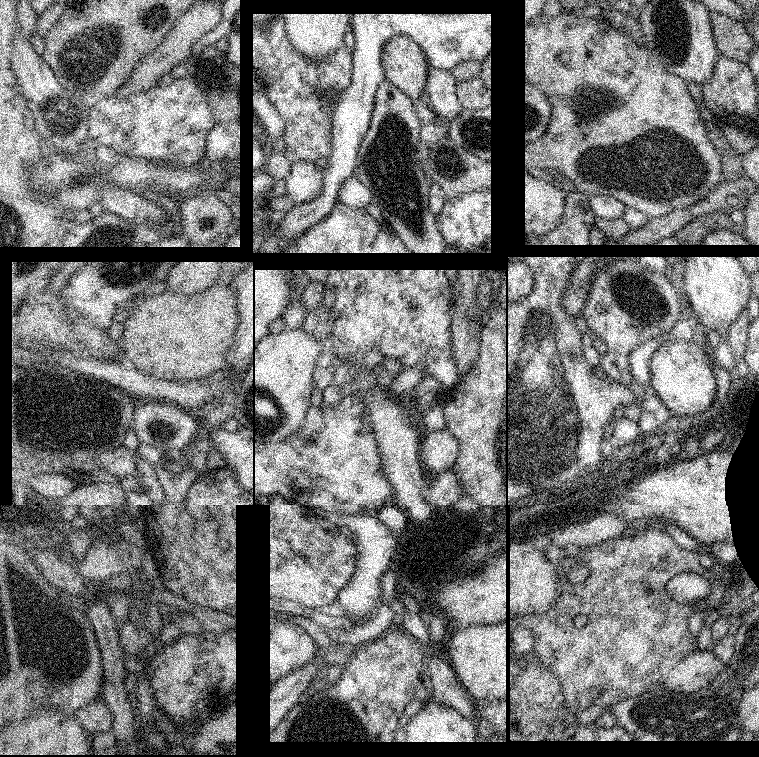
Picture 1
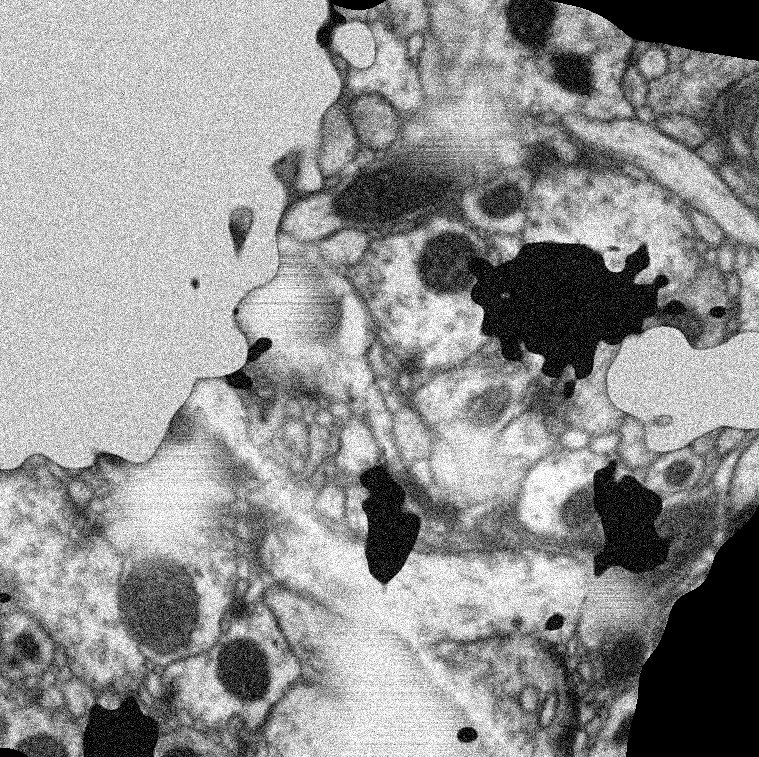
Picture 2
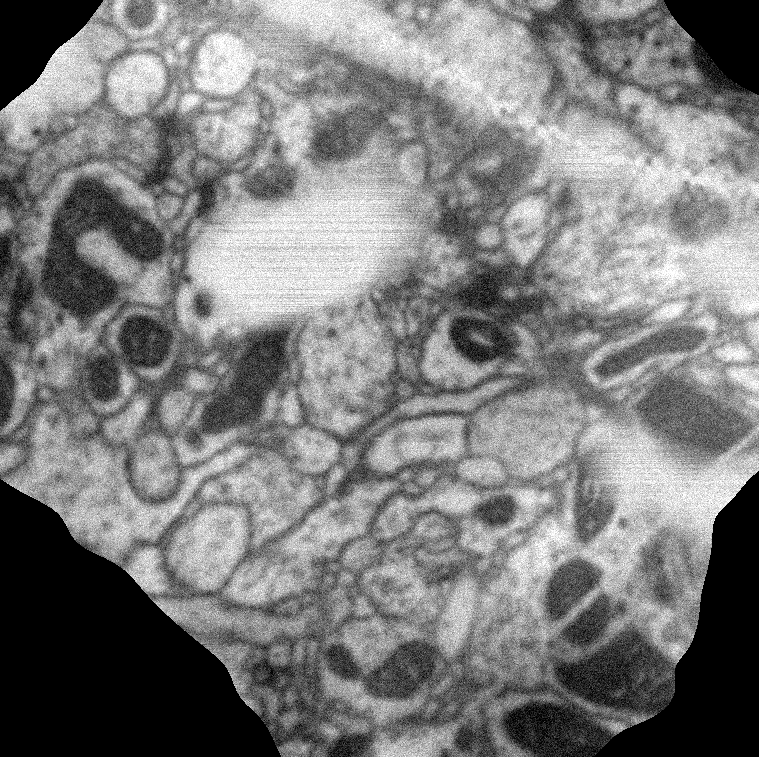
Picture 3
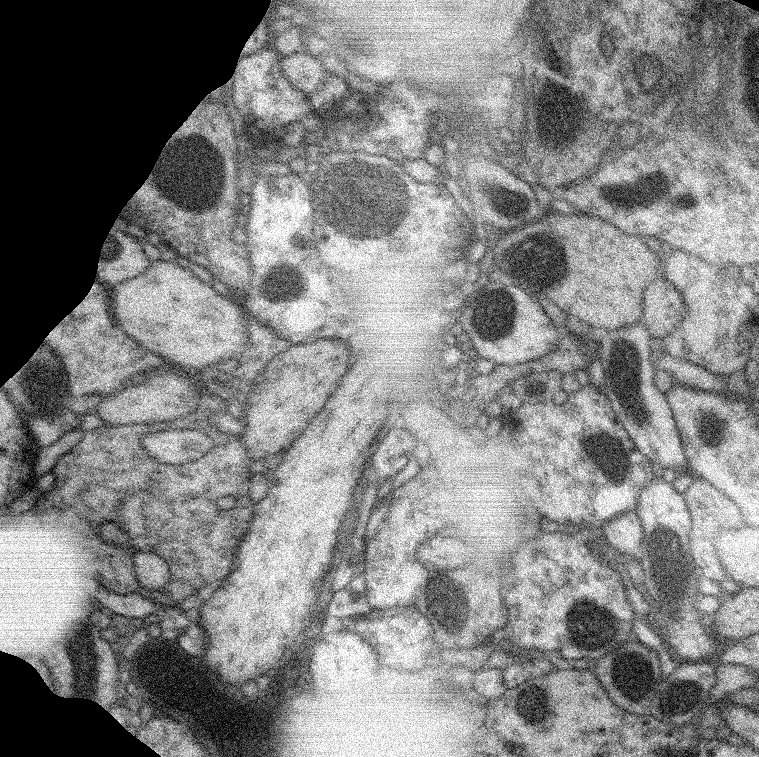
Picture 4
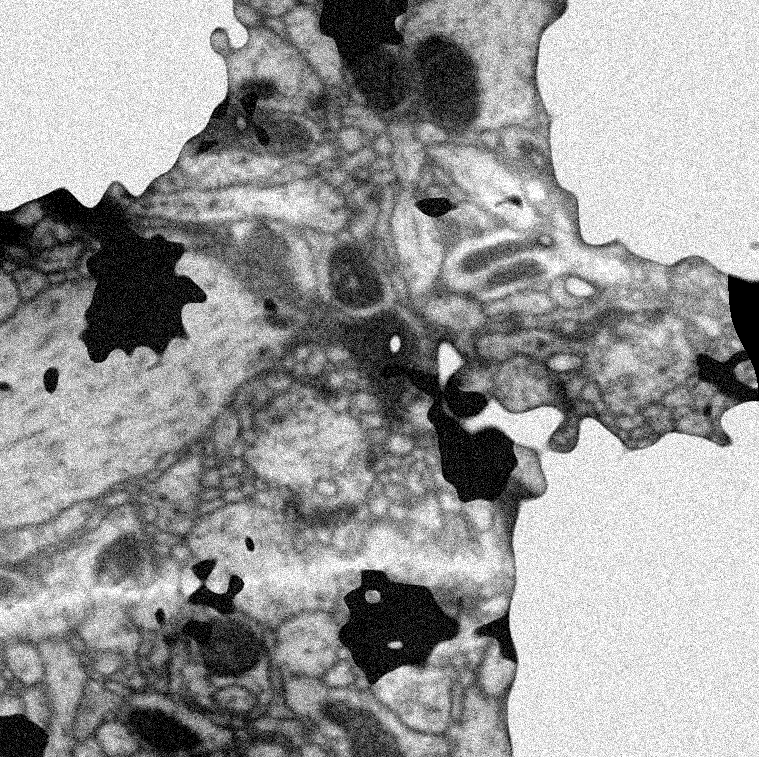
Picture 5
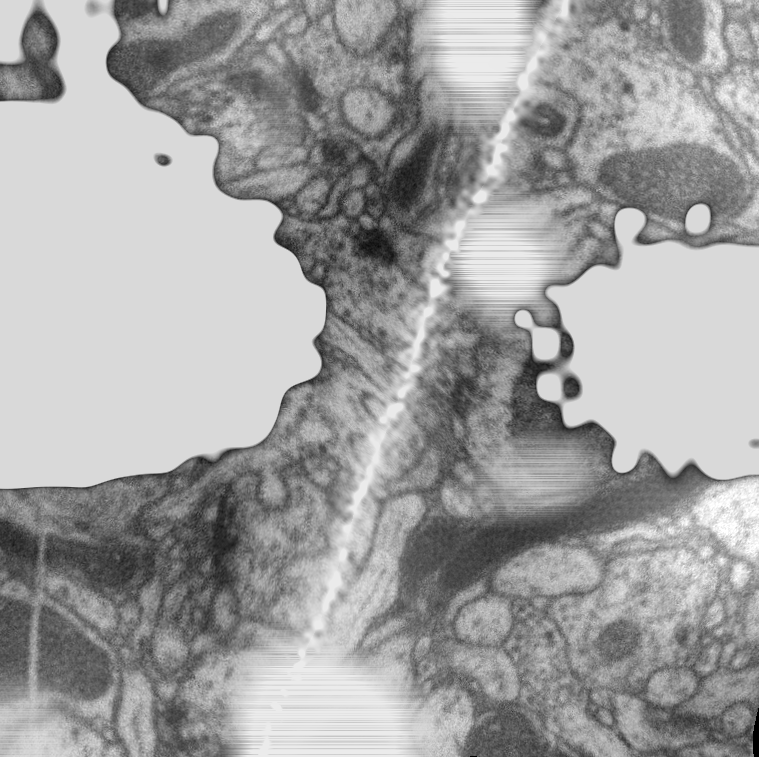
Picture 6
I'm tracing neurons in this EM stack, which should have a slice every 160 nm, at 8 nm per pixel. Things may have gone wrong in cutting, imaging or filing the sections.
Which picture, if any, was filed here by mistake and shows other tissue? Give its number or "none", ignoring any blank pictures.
5

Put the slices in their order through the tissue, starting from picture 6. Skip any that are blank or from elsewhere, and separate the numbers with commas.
6, 1, 3, 4, 2

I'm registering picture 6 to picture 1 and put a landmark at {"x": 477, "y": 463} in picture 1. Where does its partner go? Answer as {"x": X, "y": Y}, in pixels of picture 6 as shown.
{"x": 503, "y": 443}

